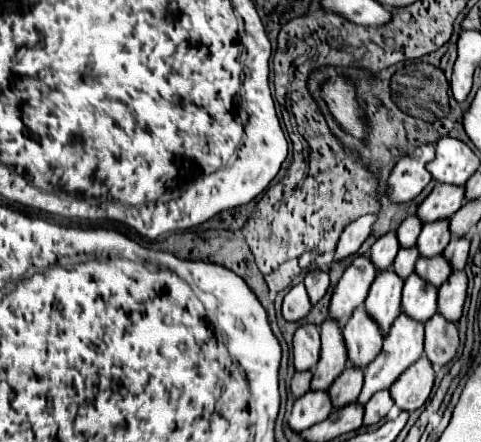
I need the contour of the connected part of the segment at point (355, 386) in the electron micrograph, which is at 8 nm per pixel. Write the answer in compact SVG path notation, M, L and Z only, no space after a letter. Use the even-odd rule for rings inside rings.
M347 367L329 387L329 399L333 409L341 409L349 403L353 403L361 391L361 379L363 371L357 371L357 367Z

